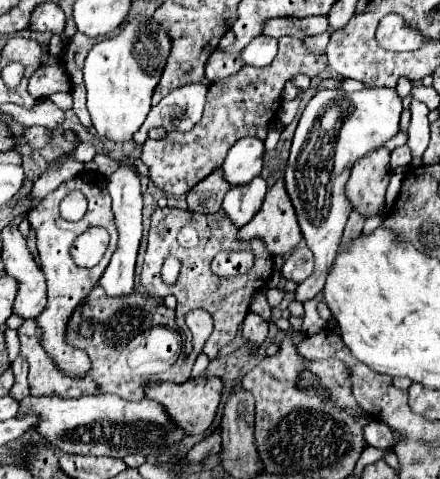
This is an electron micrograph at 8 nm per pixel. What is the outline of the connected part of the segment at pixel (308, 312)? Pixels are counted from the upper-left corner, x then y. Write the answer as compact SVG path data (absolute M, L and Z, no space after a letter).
M319 293L315 298L303 303L305 316L301 332L306 336L311 336L323 329L326 329L327 322L320 318L317 305L323 301L323 293Z

